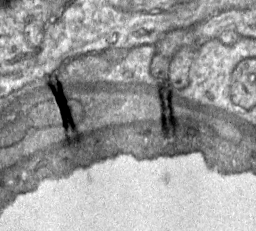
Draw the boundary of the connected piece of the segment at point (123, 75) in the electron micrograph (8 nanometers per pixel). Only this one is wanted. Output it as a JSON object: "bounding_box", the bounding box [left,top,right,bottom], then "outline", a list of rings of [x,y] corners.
{"bounding_box":[96,44,157,86],"outline":[[[144,44],[128,50],[120,61],[98,75],[96,80],[114,82],[118,86],[144,85],[157,81],[151,73],[151,62],[157,54],[156,44]]]}

